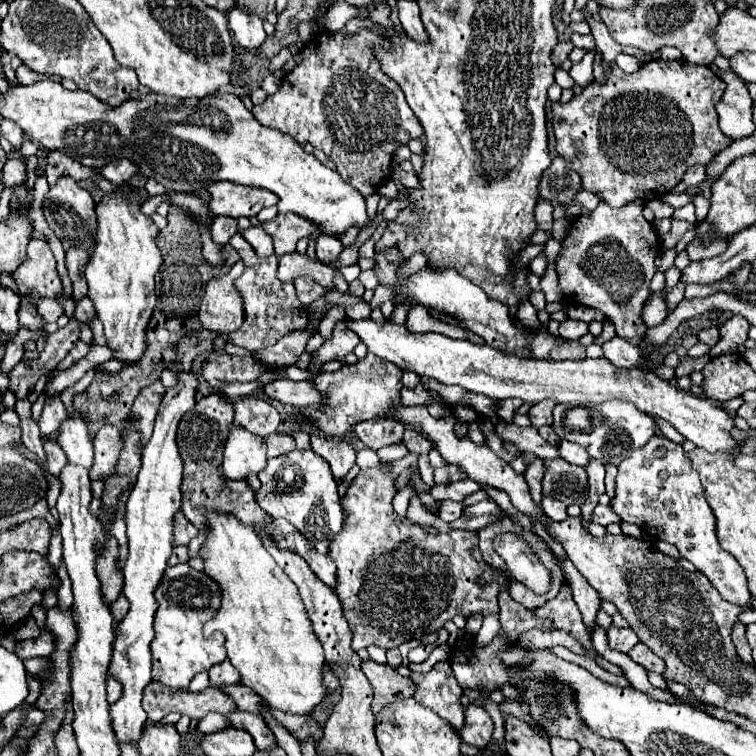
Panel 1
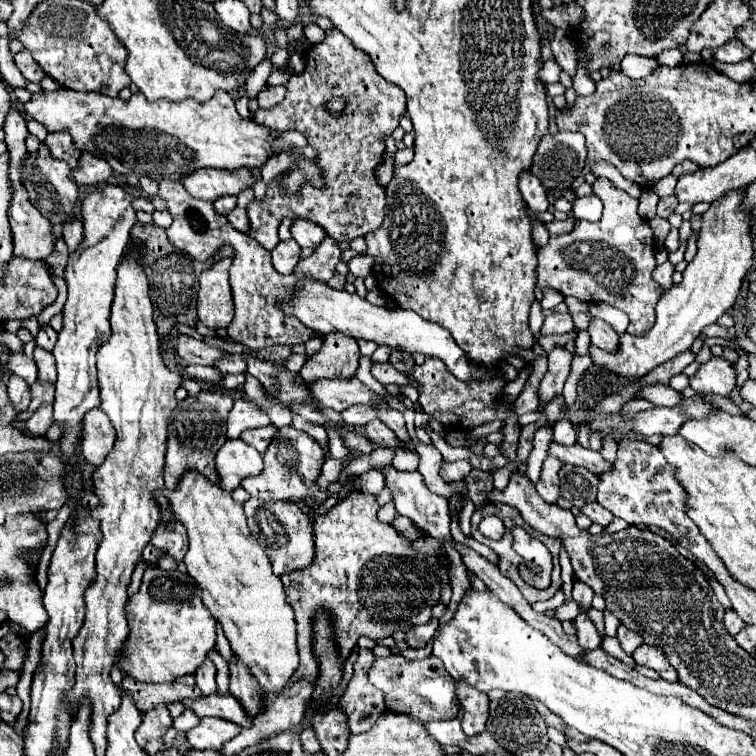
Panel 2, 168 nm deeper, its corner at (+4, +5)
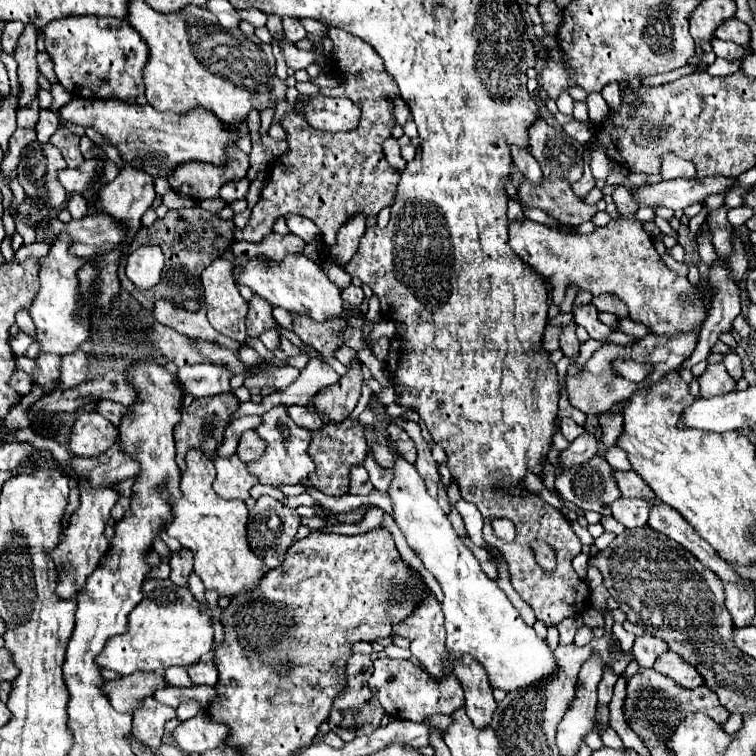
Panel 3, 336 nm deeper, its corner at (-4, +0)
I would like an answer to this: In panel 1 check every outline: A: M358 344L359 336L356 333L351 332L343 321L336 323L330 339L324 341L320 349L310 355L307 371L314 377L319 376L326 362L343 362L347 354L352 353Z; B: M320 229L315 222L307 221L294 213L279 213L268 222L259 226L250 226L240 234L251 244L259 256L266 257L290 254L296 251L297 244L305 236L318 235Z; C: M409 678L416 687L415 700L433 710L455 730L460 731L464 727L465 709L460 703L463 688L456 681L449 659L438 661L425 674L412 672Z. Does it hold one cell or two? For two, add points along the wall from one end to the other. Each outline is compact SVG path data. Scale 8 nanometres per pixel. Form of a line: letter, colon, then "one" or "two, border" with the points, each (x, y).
A: one
B: two, border (261, 225), (271, 238), (275, 252)
C: one

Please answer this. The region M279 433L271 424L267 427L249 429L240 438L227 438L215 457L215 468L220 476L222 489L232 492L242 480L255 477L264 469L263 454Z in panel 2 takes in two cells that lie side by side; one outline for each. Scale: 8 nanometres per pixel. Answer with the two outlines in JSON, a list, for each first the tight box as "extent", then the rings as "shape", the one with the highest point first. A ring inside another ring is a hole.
[{"extent":[240,424,279,454],"shape":[[[271,424],[267,427],[246,430],[240,434],[240,439],[249,445],[252,445],[252,447],[257,449],[260,454],[265,454],[270,443],[272,443],[273,439],[276,438],[277,433],[279,433],[278,428]]]},{"extent":[215,438,263,492],"shape":[[[227,438],[216,453],[215,468],[221,479],[219,486],[232,492],[242,480],[262,473],[263,454],[240,438]]]}]

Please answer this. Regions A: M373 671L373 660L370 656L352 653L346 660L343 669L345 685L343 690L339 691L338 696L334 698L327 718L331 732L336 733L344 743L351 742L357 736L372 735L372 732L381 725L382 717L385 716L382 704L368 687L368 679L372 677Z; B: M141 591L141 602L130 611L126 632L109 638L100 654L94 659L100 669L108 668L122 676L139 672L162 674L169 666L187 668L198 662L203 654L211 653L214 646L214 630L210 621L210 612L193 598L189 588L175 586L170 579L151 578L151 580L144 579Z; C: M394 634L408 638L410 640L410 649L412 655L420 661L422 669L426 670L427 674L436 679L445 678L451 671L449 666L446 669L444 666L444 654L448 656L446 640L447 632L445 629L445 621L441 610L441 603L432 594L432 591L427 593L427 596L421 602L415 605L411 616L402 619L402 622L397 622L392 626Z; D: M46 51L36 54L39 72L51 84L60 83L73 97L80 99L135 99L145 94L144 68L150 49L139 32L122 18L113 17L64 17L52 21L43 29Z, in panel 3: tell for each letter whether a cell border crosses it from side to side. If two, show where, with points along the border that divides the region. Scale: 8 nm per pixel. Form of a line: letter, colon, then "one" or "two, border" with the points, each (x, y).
A: one
B: one
C: one
D: two, border (47, 51), (53, 62), (53, 71), (59, 81)

